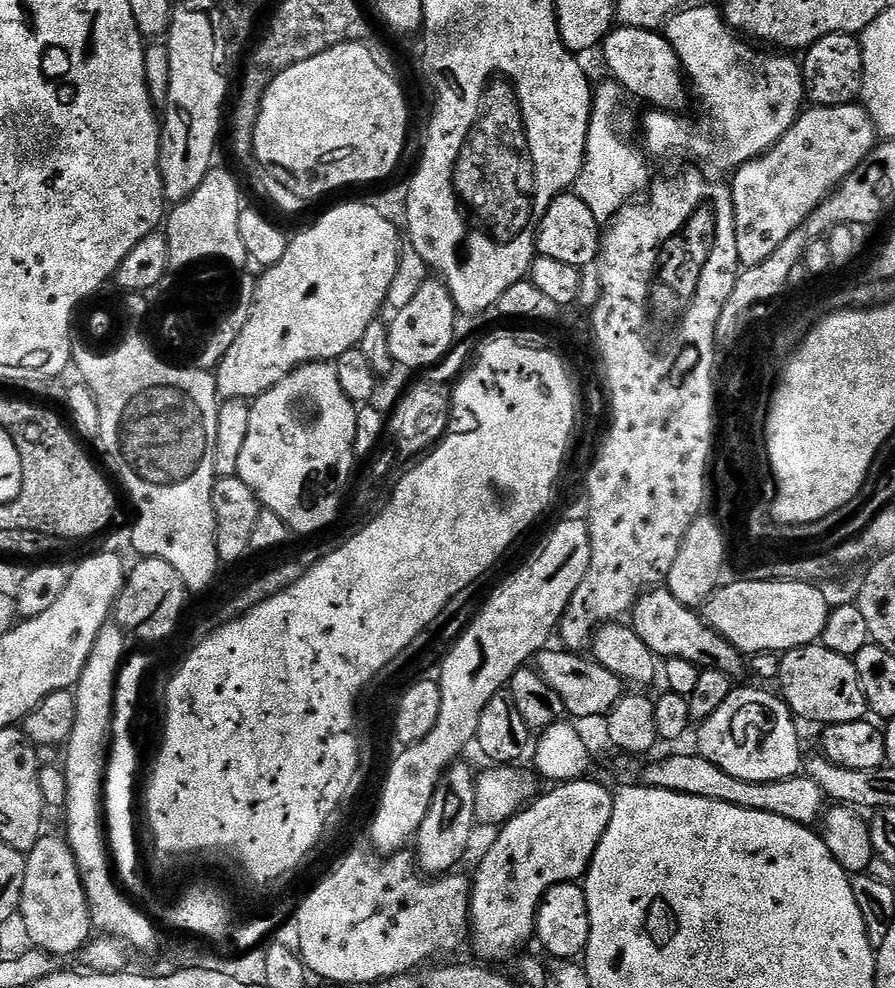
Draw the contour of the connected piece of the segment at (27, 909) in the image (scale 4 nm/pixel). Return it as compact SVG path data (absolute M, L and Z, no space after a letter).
M41 835L39 842L26 854L18 915L22 922L26 922L26 930L30 933L33 945L54 958L75 957L93 939L92 911L86 890L82 886L72 847L63 835Z

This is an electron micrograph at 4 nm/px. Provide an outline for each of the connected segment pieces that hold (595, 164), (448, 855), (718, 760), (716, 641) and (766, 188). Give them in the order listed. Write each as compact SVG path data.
M615 82L607 83L601 88L597 87L592 98L592 117L586 138L584 165L574 185L574 195L586 202L590 214L594 214L601 226L611 222L625 204L635 201L639 192L640 195L647 193L650 187L649 161L645 153L639 147L636 149L616 125L616 119L620 116L622 89Z
M457 762L444 773L434 790L434 798L430 802L430 810L426 810L426 818L422 818L422 826L414 837L414 855L421 872L432 878L439 878L451 873L452 868L468 852L468 843L472 840L472 827L477 827L476 819L476 778L477 773L471 772L464 762Z
M733 687L730 698L726 698L710 718L699 721L695 729L695 751L742 782L778 782L800 776L802 760L800 764L800 736L796 733L798 720L783 699L773 692Z
M657 586L644 593L637 600L630 613L630 626L650 646L657 658L669 660L685 660L701 670L713 668L722 670L726 675L736 678L740 671L745 671L746 660L733 644L726 642L722 634L718 634L706 623L699 611L690 610L689 605L678 602L667 587Z
M853 102L825 108L808 106L796 117L796 124L786 130L784 137L770 151L735 169L733 176L736 177L730 180L730 187L741 265L753 268L766 262L766 258L770 258L770 254L774 254L774 250L778 250L778 246L782 246L782 242L786 242L786 238L790 238L790 234L794 234L794 230L798 230L806 218L810 218L812 211L870 155L877 143L876 127L863 103Z

